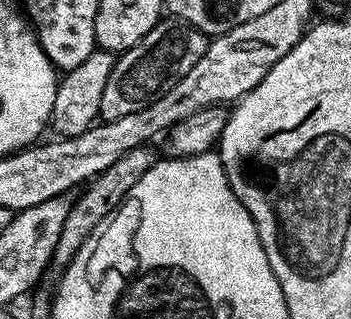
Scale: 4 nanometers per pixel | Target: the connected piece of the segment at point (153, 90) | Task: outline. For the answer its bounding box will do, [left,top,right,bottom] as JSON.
[100,21,209,120]

